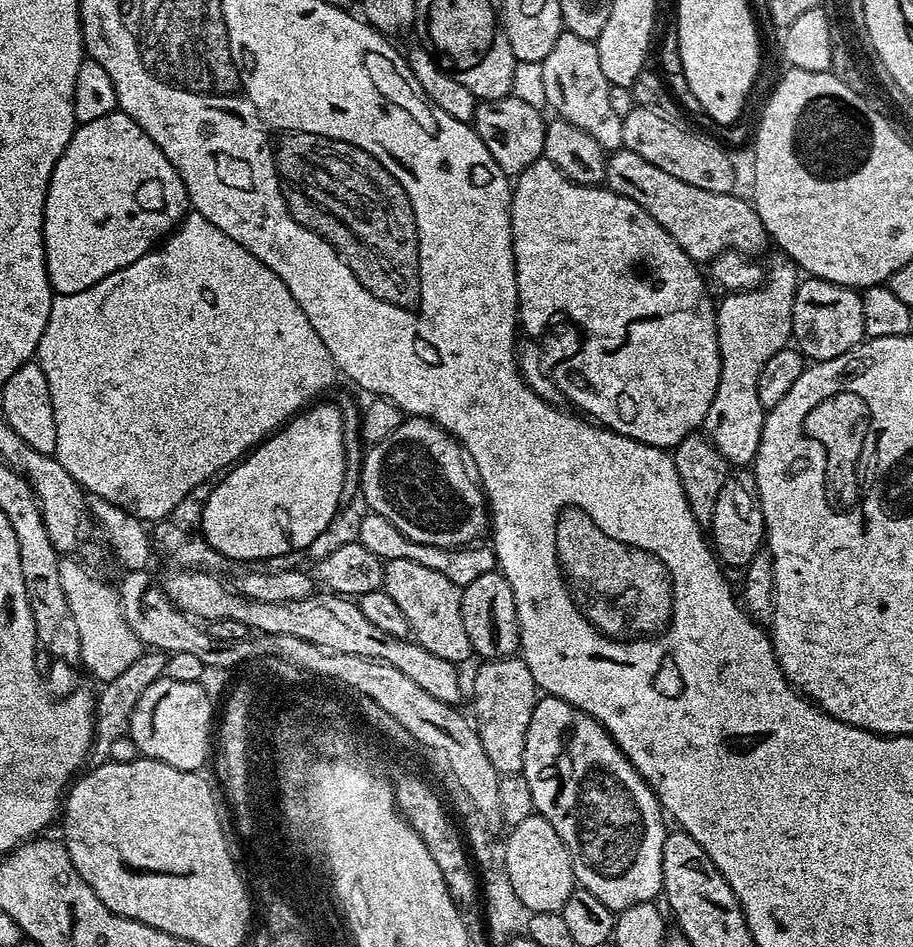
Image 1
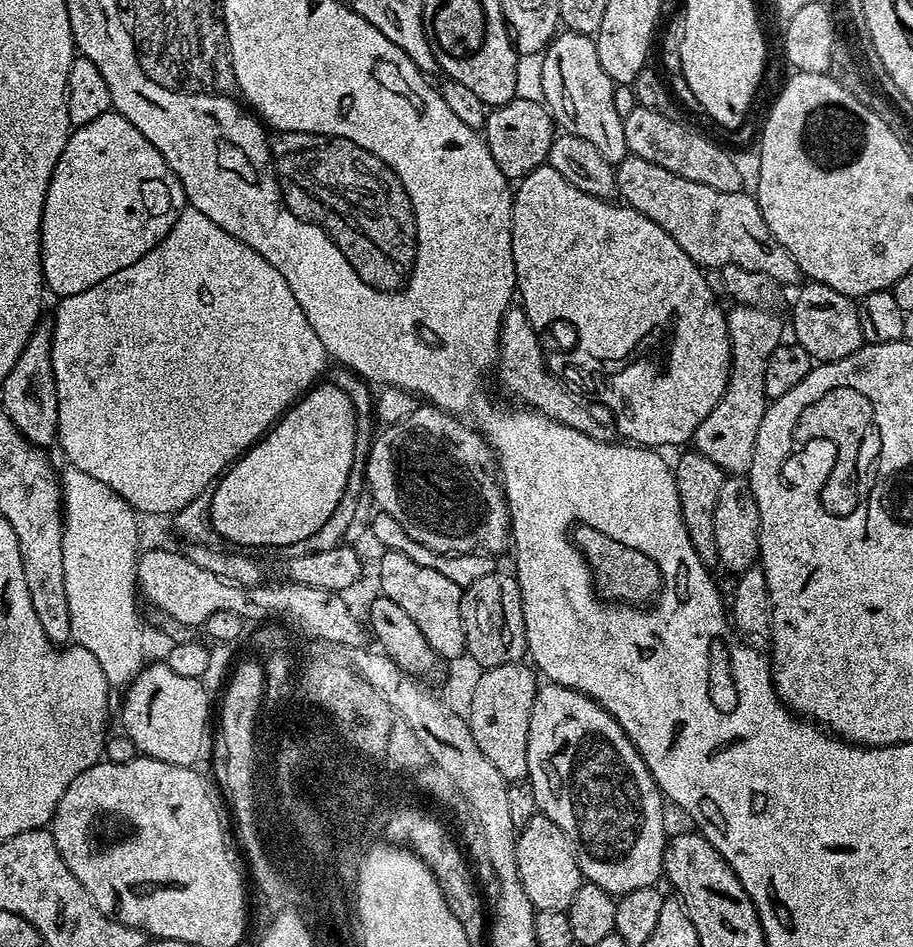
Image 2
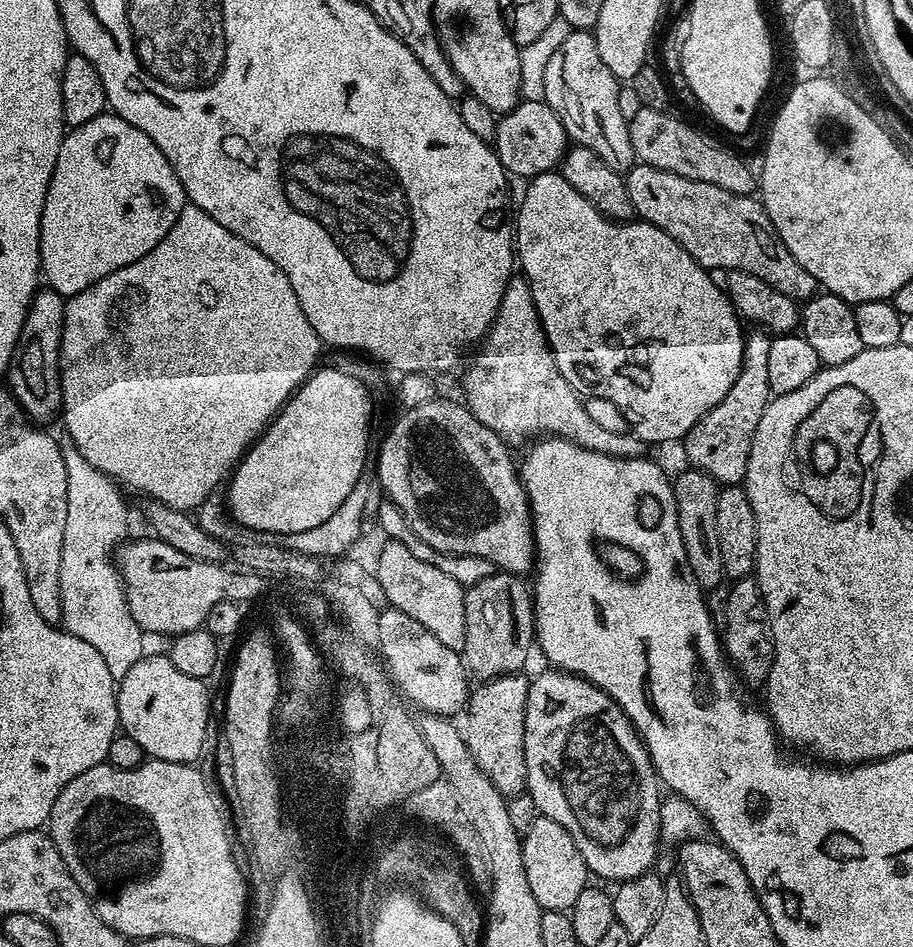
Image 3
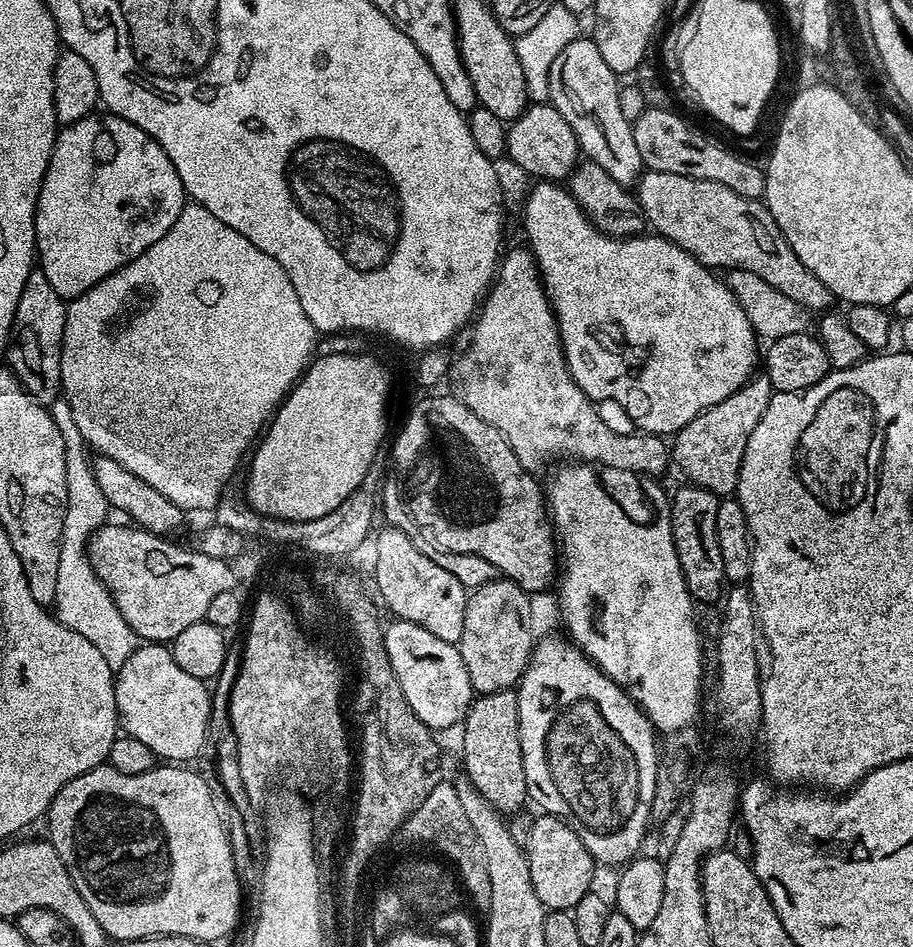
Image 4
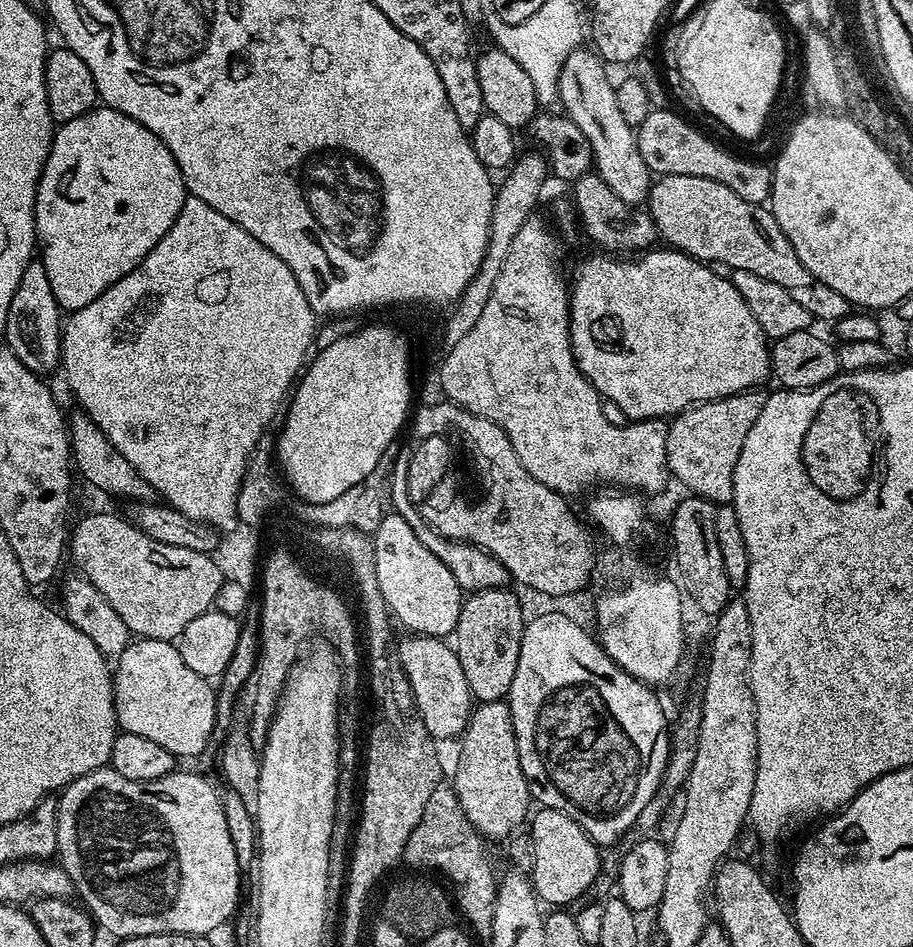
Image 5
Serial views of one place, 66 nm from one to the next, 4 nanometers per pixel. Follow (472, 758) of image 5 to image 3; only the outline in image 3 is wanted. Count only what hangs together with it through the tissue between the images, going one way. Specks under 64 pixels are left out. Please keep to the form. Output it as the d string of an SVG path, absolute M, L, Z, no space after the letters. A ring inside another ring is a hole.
M524 674L495 676L492 680L477 683L471 689L466 701L468 721L462 724L464 741L467 742L470 754L476 759L480 769L490 778L490 782L494 782L494 786L506 798L514 797L528 787L524 735L526 734L526 702L528 701L529 683L529 677L524 677Z

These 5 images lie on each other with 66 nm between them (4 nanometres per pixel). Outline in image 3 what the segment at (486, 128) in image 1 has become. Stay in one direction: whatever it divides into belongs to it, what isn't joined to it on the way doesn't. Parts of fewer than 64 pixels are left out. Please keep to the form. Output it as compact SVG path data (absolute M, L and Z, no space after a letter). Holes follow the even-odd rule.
M521 99L514 110L503 113L496 121L494 151L509 177L531 178L553 171L570 147L558 114L543 100Z

